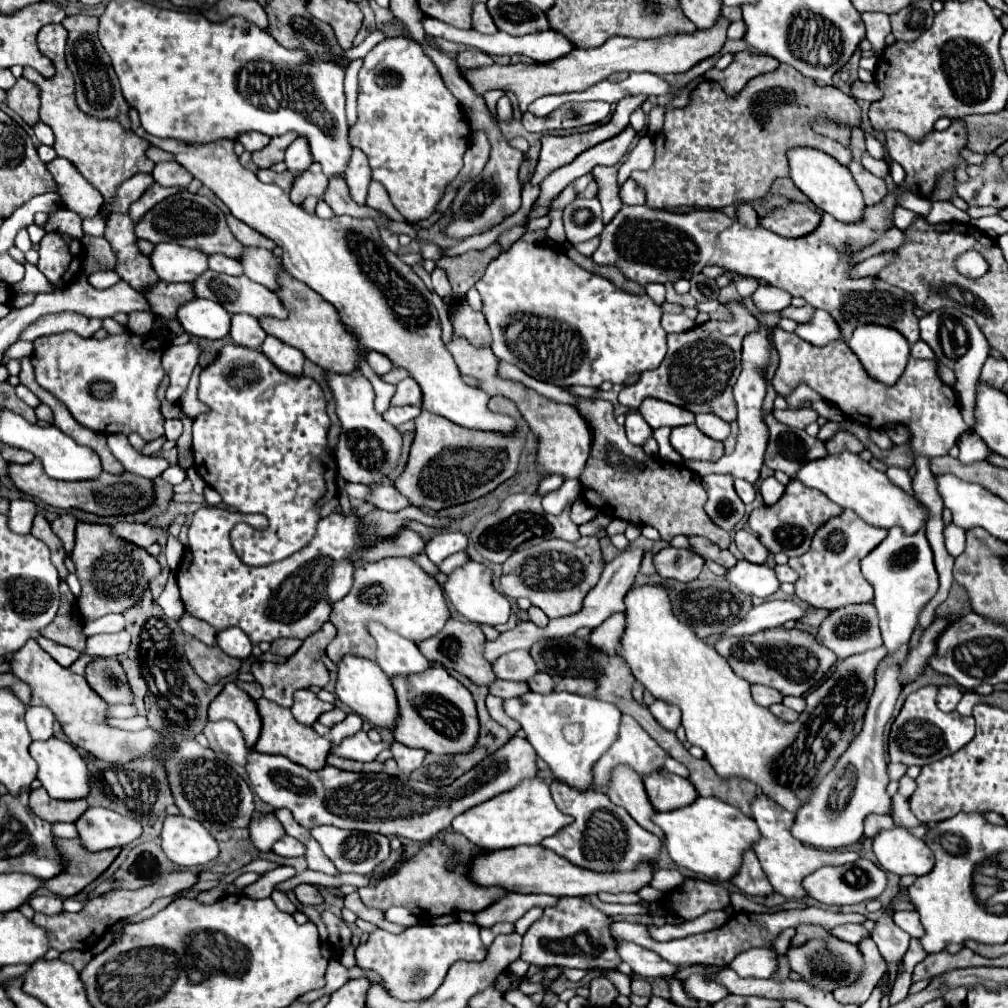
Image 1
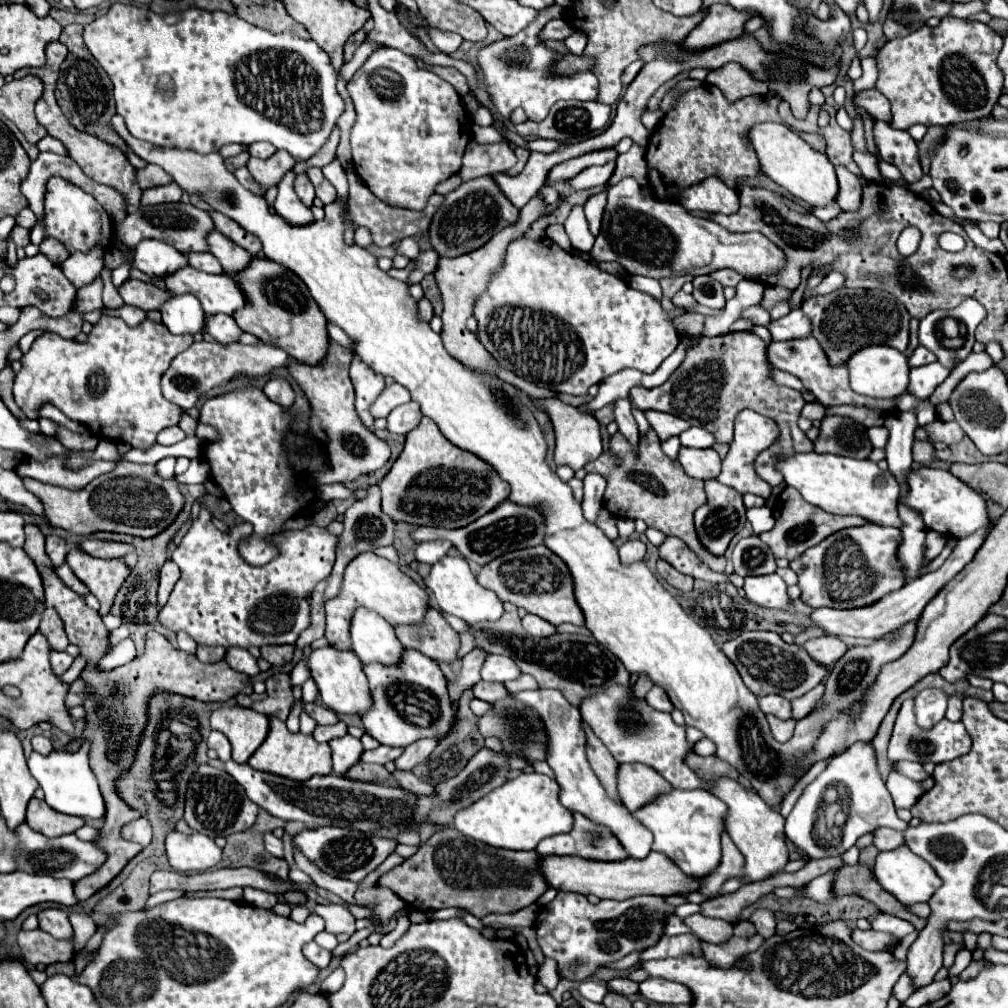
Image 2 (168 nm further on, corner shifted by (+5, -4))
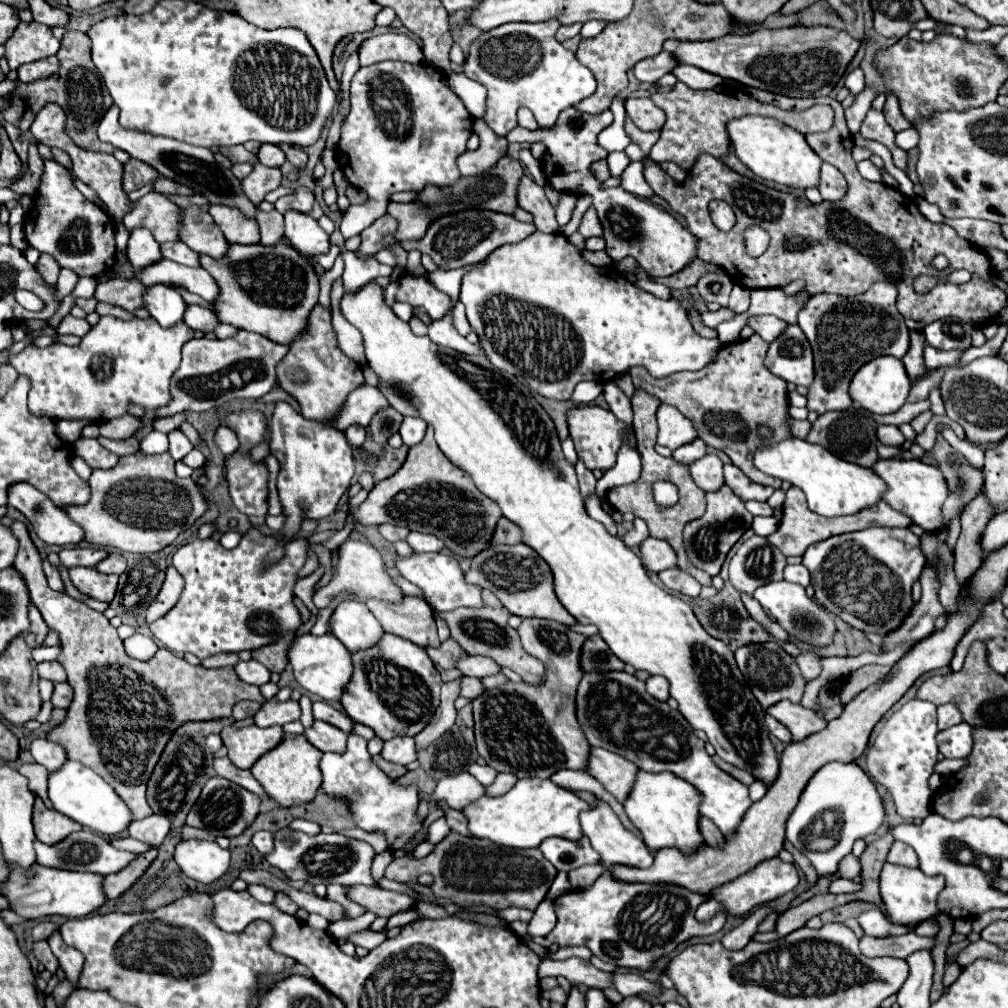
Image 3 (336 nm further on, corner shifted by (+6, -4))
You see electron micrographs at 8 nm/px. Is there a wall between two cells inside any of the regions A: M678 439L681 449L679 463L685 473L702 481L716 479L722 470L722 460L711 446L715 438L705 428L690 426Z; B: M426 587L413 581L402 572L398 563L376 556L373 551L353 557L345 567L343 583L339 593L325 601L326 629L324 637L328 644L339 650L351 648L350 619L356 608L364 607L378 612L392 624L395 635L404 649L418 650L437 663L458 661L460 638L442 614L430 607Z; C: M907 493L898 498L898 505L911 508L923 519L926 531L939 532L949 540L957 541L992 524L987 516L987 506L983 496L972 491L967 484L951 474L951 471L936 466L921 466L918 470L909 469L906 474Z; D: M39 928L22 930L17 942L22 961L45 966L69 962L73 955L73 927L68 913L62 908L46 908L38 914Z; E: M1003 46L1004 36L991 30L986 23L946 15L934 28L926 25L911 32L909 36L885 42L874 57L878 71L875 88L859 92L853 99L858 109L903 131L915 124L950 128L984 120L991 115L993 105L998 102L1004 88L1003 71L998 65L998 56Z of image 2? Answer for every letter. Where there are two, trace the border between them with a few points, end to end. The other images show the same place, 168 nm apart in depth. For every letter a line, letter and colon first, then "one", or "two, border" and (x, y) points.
A: two, border (681, 447), (696, 448), (711, 448)
B: two, border (430, 607), (423, 614), (419, 622), (396, 623), (392, 625)
C: one
D: two, border (39, 928), (57, 939), (72, 938)
E: two, border (875, 88), (888, 100), (891, 123)

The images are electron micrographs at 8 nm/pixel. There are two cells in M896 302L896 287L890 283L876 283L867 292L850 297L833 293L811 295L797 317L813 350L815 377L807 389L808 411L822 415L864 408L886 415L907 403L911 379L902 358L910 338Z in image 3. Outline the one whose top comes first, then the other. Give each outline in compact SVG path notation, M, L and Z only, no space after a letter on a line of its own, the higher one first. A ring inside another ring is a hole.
M876 283L862 294L856 296L842 296L833 293L811 295L806 307L800 310L797 323L813 350L815 377L808 387L806 407L808 411L822 415L831 411L854 410L853 400L849 393L849 384L853 376L863 364L878 356L889 355L895 359L902 359L910 344L909 329L904 317L896 306L896 287L890 283Z
M889 355L878 356L863 364L855 372L853 380L849 384L849 393L853 400L854 410L864 408L867 412L879 415L898 411L904 403L907 403L910 389L910 375L904 369L902 359L895 359L895 357Z

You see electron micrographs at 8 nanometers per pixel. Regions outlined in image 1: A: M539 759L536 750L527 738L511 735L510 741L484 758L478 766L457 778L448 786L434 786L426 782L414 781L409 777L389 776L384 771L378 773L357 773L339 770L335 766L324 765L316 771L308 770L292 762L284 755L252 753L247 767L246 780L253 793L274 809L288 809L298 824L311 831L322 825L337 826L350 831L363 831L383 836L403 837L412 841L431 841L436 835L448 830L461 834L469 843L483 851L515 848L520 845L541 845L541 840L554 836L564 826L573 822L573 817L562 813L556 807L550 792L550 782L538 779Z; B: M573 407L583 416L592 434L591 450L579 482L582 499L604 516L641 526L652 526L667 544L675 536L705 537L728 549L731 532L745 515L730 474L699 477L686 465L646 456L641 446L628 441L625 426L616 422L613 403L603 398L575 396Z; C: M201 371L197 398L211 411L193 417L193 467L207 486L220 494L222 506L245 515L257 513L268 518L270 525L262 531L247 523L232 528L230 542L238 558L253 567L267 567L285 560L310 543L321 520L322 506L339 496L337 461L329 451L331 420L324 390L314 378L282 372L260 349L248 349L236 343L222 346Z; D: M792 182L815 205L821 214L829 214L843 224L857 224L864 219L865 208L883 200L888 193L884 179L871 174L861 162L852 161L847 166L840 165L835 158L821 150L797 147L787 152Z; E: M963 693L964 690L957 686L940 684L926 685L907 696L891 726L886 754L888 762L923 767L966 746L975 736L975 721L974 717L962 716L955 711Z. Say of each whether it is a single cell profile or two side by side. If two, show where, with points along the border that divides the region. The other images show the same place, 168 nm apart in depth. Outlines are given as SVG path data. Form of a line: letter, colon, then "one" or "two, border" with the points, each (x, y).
A: two, border (537, 779), (523, 779), (510, 790), (503, 791), (469, 807), (450, 822), (450, 829)
B: two, border (701, 477), (700, 483), (706, 494), (703, 510), (728, 532)
C: one
D: two, border (847, 167), (859, 187), (863, 201), (867, 206)
E: two, border (939, 685), (935, 703), (943, 711), (954, 711)

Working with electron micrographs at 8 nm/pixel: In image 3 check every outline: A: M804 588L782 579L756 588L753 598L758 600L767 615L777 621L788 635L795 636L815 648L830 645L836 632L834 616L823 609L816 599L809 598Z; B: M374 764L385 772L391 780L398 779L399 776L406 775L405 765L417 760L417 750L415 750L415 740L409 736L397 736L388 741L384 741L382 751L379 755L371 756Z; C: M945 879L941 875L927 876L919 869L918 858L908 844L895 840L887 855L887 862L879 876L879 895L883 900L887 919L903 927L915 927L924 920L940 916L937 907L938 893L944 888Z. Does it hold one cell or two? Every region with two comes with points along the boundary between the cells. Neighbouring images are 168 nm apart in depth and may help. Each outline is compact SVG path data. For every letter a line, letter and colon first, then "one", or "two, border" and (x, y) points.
A: one
B: two, border (378, 755), (387, 761), (404, 765)
C: two, border (887, 862), (903, 865), (918, 867)

